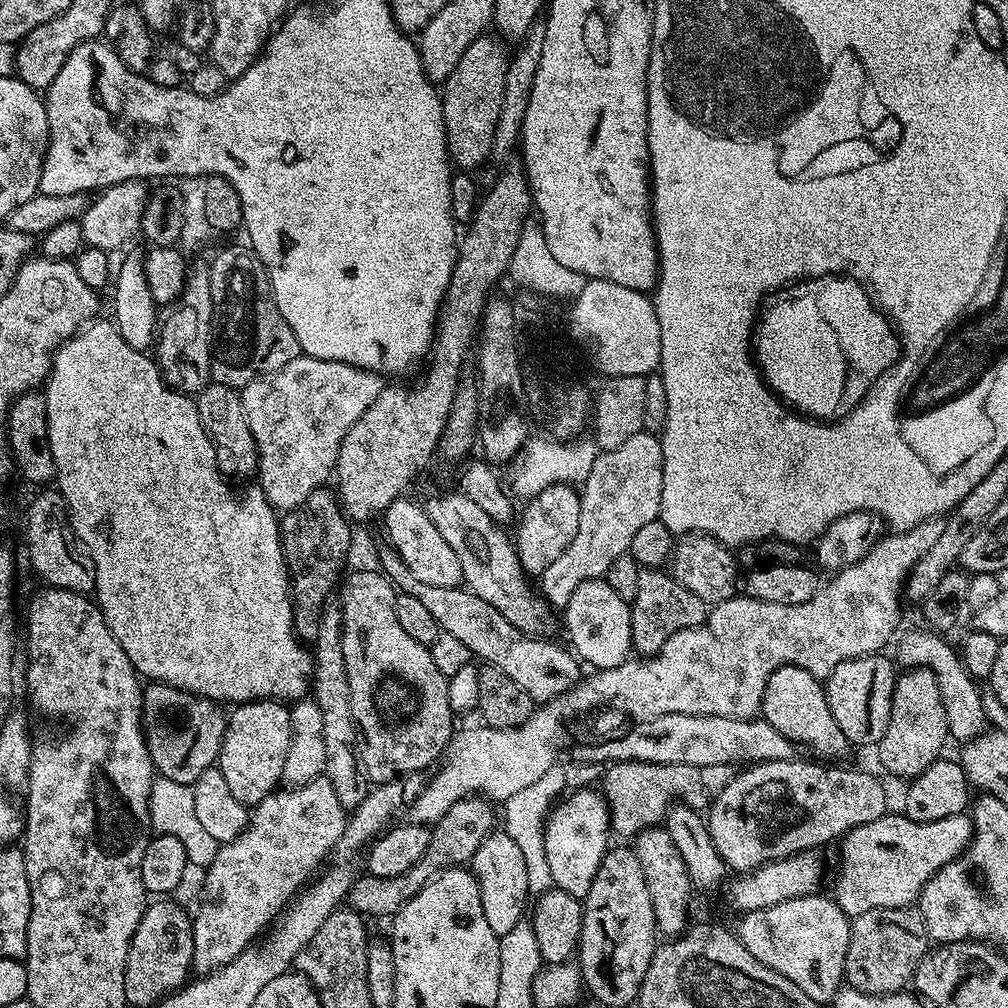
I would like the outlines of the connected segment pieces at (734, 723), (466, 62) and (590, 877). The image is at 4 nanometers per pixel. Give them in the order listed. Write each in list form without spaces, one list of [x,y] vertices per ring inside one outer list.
[[[664,714],[664,720],[652,720],[652,724],[640,724],[632,736],[608,744],[608,748],[596,748],[596,752],[580,752],[580,762],[607,765],[617,760],[637,760],[647,764],[681,764],[682,766],[751,766],[767,760],[791,760],[794,745],[770,722],[762,718],[739,720],[721,716],[695,716],[694,714]]]
[[[485,34],[470,42],[454,74],[443,81],[442,114],[448,155],[457,169],[476,170],[479,164],[487,162],[488,156],[493,155],[494,130],[498,126],[498,114],[502,114],[502,94],[506,94],[506,70],[510,56],[503,42],[496,34]]]
[[[584,788],[570,796],[561,799],[548,813],[544,825],[546,862],[550,865],[553,885],[566,890],[566,894],[574,894],[576,900],[583,901],[590,890],[590,882],[594,882],[594,874],[598,874],[604,853],[610,847],[608,836],[612,823],[608,803],[597,789],[595,792],[592,788]]]

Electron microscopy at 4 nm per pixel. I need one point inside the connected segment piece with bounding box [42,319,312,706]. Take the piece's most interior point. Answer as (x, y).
(191, 579)

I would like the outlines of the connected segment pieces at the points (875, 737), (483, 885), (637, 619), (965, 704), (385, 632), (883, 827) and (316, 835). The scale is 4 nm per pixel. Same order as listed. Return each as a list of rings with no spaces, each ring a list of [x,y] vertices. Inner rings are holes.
[[[884,654],[854,658],[842,662],[842,666],[834,666],[832,673],[826,677],[824,693],[830,706],[830,714],[834,714],[834,722],[838,722],[838,730],[846,734],[849,745],[876,746],[886,734],[898,675],[897,669],[892,669],[893,661],[889,660]]]
[[[494,830],[484,839],[482,846],[478,846],[470,870],[476,876],[482,894],[482,911],[486,913],[490,930],[494,930],[494,934],[499,937],[510,934],[510,930],[514,930],[514,926],[518,926],[518,922],[525,919],[526,909],[530,904],[526,858],[522,858],[522,850],[518,850],[514,838],[510,838],[507,832]]]
[[[656,566],[641,567],[638,574],[638,594],[630,602],[632,609],[632,652],[647,658],[662,650],[664,643],[680,630],[696,628],[708,617],[709,605],[690,594],[675,576]]]
[[[932,630],[924,632],[908,632],[904,637],[901,635],[900,649],[897,650],[895,659],[904,663],[905,669],[928,668],[936,673],[938,678],[938,690],[942,694],[942,706],[946,706],[946,718],[948,719],[948,735],[953,741],[967,742],[976,736],[984,735],[986,721],[982,710],[982,688],[971,674],[964,668],[960,660],[960,653],[955,647],[947,644],[943,635]]]
[[[379,570],[350,572],[339,585],[338,607],[344,631],[342,659],[346,661],[346,675],[350,678],[350,706],[358,729],[360,766],[373,785],[391,784],[405,776],[423,773],[423,768],[431,769],[445,755],[448,741],[454,735],[452,696],[448,693],[450,680],[434,666],[428,645],[414,642],[414,638],[402,630],[394,614],[398,592],[387,576]]]
[[[964,812],[950,818],[938,818],[938,822],[914,822],[903,814],[892,815],[886,814],[869,824],[851,828],[839,841],[840,869],[836,872],[830,896],[850,918],[866,914],[866,910],[871,908],[907,908],[915,905],[926,882],[930,882],[942,866],[961,859],[972,842],[972,818]]]
[[[327,778],[312,780],[300,788],[285,787],[262,798],[262,802],[251,809],[250,823],[241,836],[229,844],[221,844],[214,862],[203,873],[204,888],[212,901],[202,905],[200,913],[194,916],[192,968],[198,970],[197,973],[207,974],[238,958],[238,954],[255,941],[252,939],[260,931],[263,933],[313,879],[312,871],[328,855],[333,855],[338,838],[342,838],[342,830],[348,824],[348,817],[349,813],[338,800],[338,794],[334,794],[334,786]]]

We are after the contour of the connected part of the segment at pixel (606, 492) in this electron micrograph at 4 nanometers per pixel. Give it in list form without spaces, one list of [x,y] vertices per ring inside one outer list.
[[[639,432],[633,434],[631,438],[626,438],[626,442],[622,442],[622,446],[614,446],[614,450],[606,450],[605,452],[597,451],[596,457],[590,461],[586,468],[586,475],[582,481],[580,493],[580,513],[578,514],[578,534],[574,534],[574,542],[570,542],[570,546],[566,546],[566,550],[562,550],[562,554],[558,554],[558,558],[554,558],[554,562],[550,562],[550,566],[546,566],[544,572],[538,576],[538,592],[541,597],[553,609],[563,610],[570,602],[570,594],[574,594],[574,590],[578,590],[578,586],[582,586],[582,582],[587,580],[599,580],[610,570],[614,558],[629,555],[628,547],[630,542],[634,542],[634,534],[638,534],[641,526],[647,526],[649,522],[654,522],[660,518],[660,507],[662,506],[662,446],[660,445],[659,435],[651,432]]]

